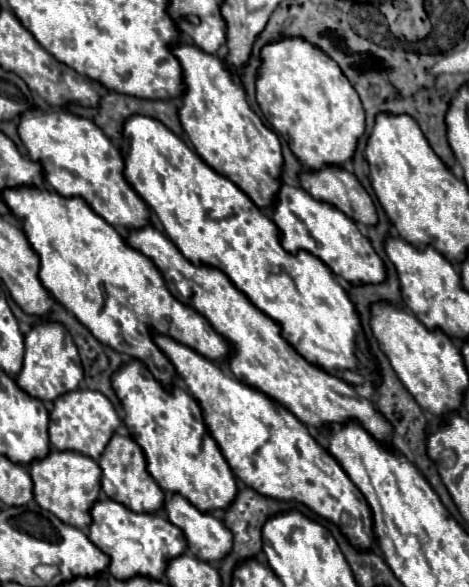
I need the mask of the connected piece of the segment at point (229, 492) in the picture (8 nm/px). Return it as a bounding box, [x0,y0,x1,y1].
[113,360,237,512]

